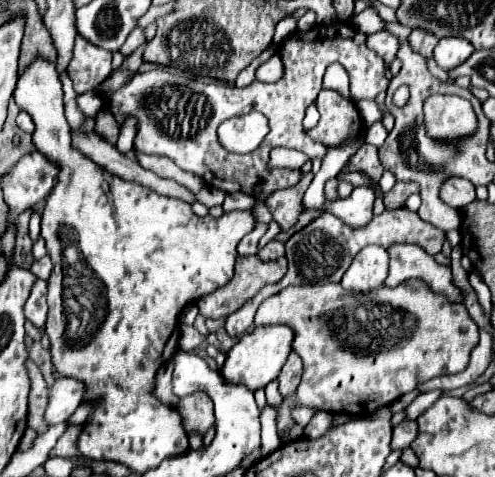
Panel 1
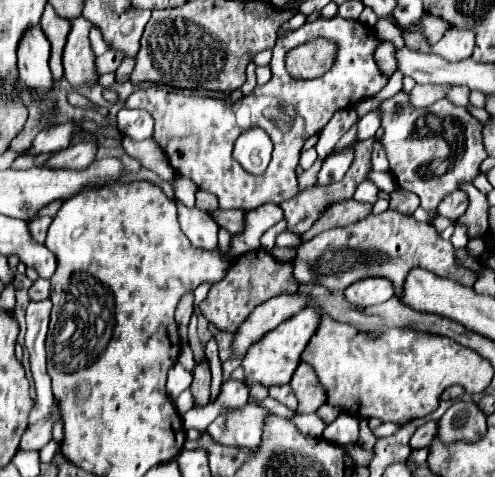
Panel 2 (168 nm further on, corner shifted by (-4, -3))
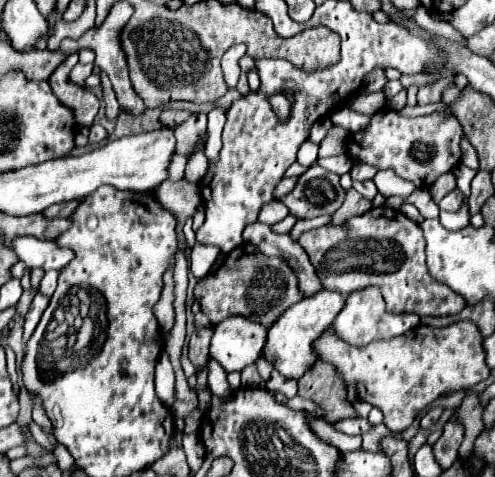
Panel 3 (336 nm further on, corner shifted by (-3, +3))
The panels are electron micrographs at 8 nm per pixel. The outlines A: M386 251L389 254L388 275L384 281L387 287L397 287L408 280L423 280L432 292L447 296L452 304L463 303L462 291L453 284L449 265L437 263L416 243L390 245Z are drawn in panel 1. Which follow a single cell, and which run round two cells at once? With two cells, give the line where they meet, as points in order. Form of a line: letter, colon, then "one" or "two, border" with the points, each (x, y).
A: one

